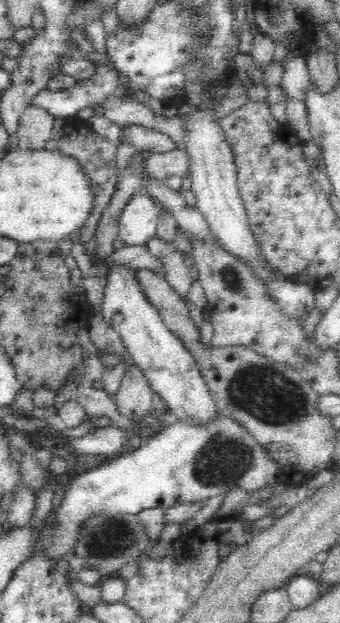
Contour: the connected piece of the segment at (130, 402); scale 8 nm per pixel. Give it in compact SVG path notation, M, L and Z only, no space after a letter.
M132 362L120 386L118 412L126 418L142 416L152 406L153 392L144 370L137 362Z

